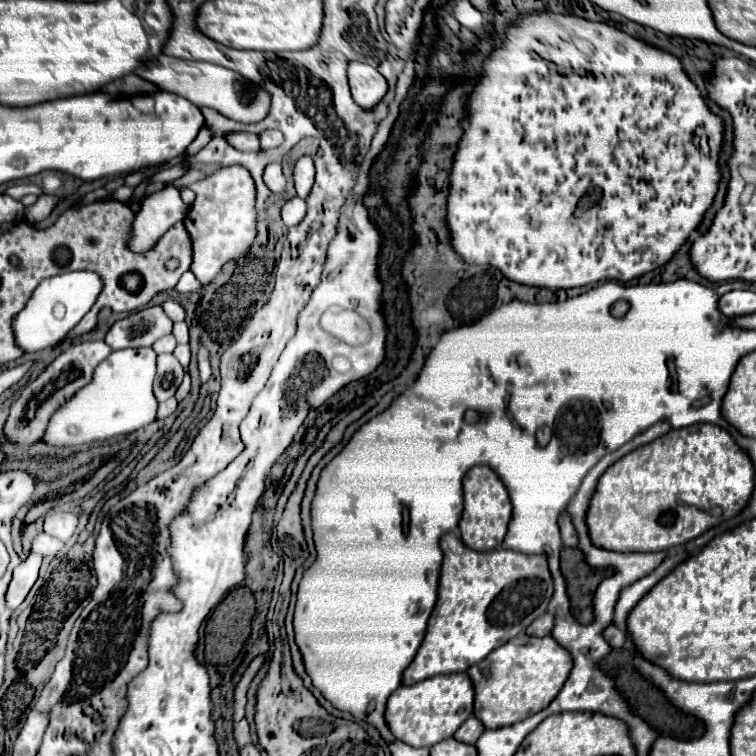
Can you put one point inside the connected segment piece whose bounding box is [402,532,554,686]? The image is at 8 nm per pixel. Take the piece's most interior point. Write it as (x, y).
(484, 598)

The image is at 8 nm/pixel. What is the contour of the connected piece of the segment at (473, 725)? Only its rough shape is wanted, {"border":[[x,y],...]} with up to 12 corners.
{"border":[[470,718],[454,734],[458,742],[474,744],[484,732],[478,718]]}

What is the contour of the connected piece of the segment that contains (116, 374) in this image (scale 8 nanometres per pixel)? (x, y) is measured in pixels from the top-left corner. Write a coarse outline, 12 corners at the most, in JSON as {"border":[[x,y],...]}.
{"border":[[152,348],[112,352],[40,440],[82,448],[154,422]]}

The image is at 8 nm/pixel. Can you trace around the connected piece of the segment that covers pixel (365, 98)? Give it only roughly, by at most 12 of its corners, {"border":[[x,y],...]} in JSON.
{"border":[[348,64],[352,98],[372,108],[384,98],[388,84],[374,66]]}

